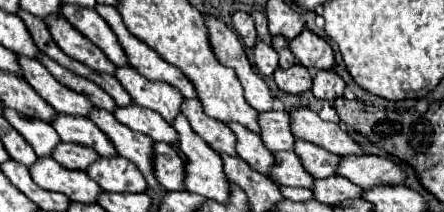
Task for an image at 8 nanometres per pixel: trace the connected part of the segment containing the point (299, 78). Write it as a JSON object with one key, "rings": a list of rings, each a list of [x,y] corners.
{"rings":[[[293,65],[291,69],[277,69],[273,73],[275,77],[275,83],[281,91],[285,93],[291,93],[291,95],[299,95],[299,93],[305,93],[311,89],[311,73],[307,67],[303,65]]]}

